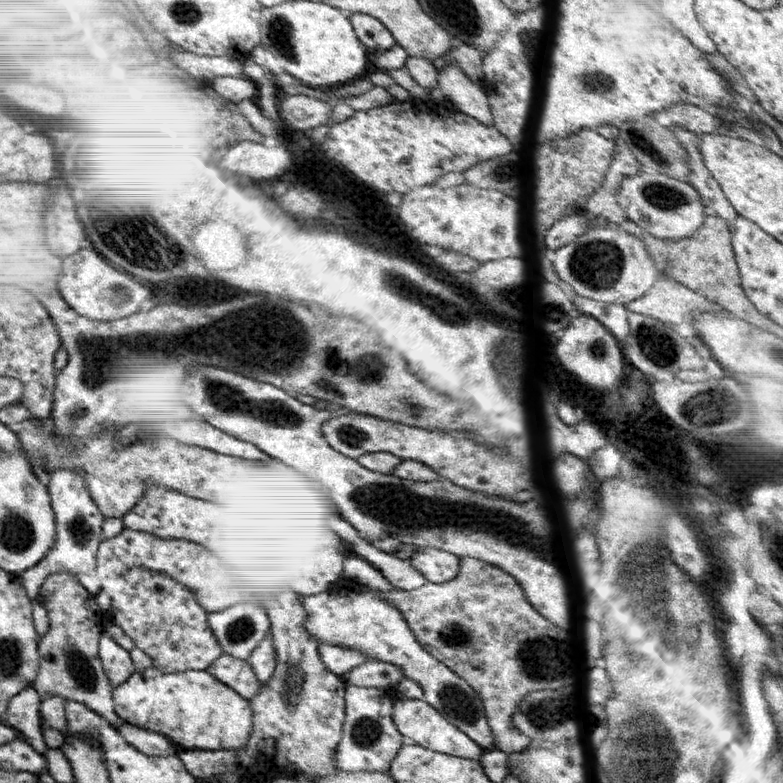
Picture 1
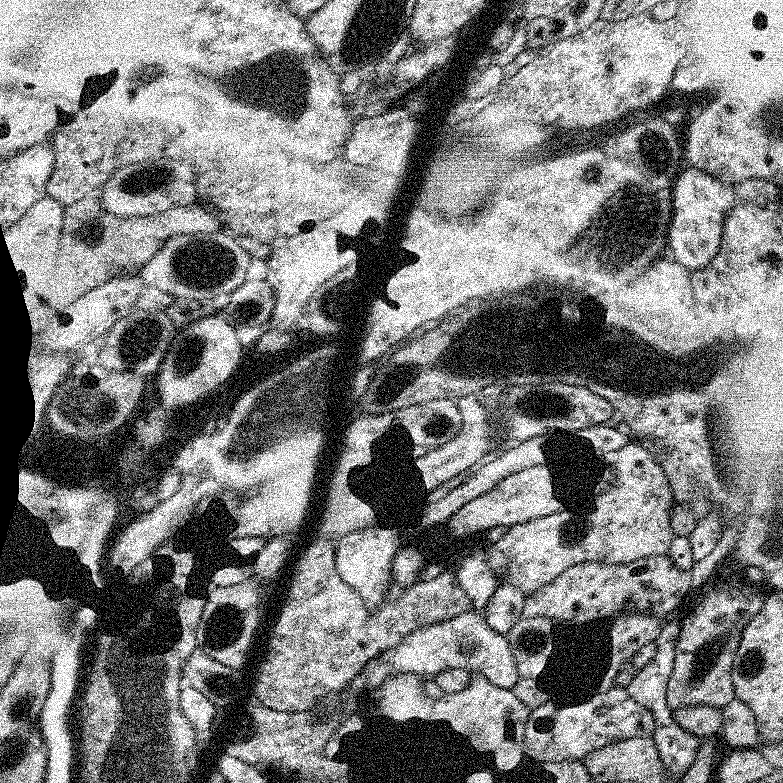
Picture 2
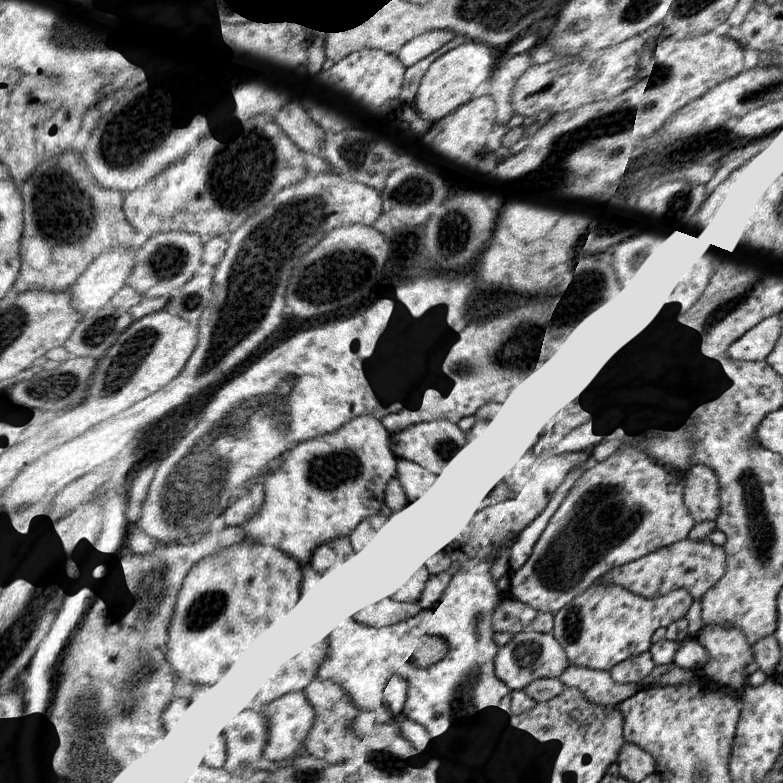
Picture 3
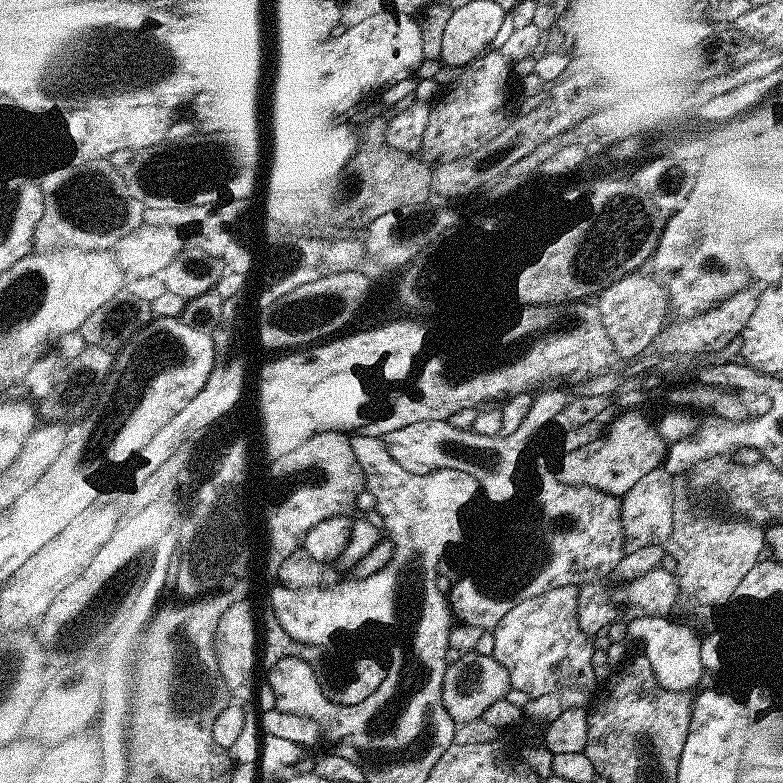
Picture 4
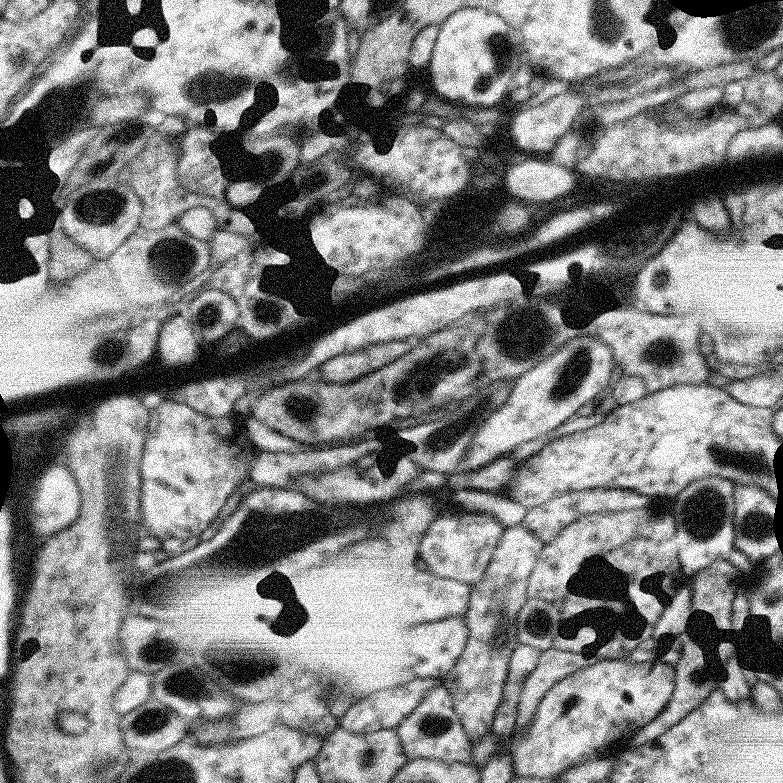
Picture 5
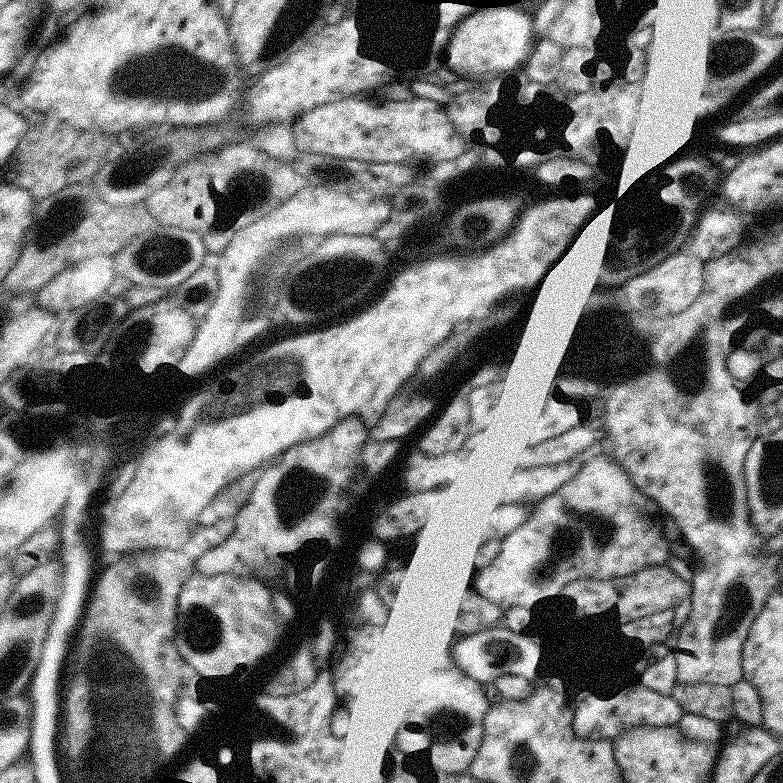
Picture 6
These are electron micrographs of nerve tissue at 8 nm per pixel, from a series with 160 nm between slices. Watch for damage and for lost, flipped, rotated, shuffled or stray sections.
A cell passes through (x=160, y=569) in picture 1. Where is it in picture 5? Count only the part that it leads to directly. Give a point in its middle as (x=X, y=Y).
(x=568, y=556)

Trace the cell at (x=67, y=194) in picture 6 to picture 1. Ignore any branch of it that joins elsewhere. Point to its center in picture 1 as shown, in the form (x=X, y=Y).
(x=704, y=263)

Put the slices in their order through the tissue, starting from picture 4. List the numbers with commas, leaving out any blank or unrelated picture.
4, 3, 6, 2, 1, 5

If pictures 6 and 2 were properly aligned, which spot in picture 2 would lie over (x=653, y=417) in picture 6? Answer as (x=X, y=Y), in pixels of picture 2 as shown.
(x=670, y=433)

